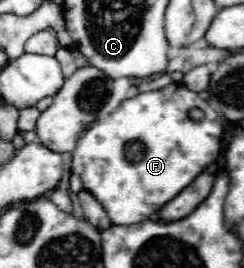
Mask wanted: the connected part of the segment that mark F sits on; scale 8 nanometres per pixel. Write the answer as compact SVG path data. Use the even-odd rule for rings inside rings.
M171 82L169 86L165 86L165 88L161 88L161 90L151 90L151 92L141 92L141 94L137 94L137 96L133 96L133 98L127 98L127 100L123 100L105 120L101 120L101 122L93 122L87 130L85 130L85 134L83 134L83 138L79 138L79 142L77 142L77 148L75 148L75 152L73 152L73 172L81 178L81 182L83 182L83 188L85 190L89 190L99 202L101 202L101 206L105 206L105 212L109 214L109 220L111 220L111 224L135 224L135 222L143 222L143 220L147 220L151 214L155 214L161 206L165 206L169 200L173 200L185 186L189 186L189 182L193 182L193 178L197 178L213 160L217 160L217 156L219 156L219 152L221 152L221 138L223 138L223 126L225 126L225 120L223 120L223 116L219 116L197 92L191 92L189 88L185 88L183 84L175 84L175 82ZM193 108L199 108L199 110L203 110L205 112L205 118L203 120L191 120L189 118L189 110L193 110Z

